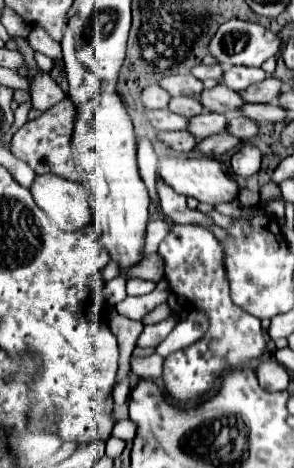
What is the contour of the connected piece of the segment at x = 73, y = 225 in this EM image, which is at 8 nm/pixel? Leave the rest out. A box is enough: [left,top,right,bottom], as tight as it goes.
[29,173,93,231]

